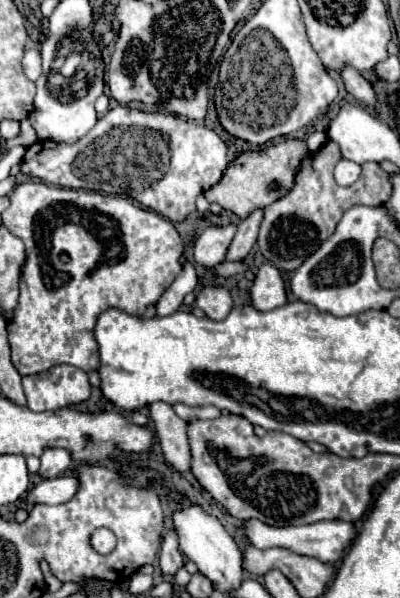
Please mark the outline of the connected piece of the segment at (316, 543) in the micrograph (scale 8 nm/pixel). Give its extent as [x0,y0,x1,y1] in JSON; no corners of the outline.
[241,519,355,563]

